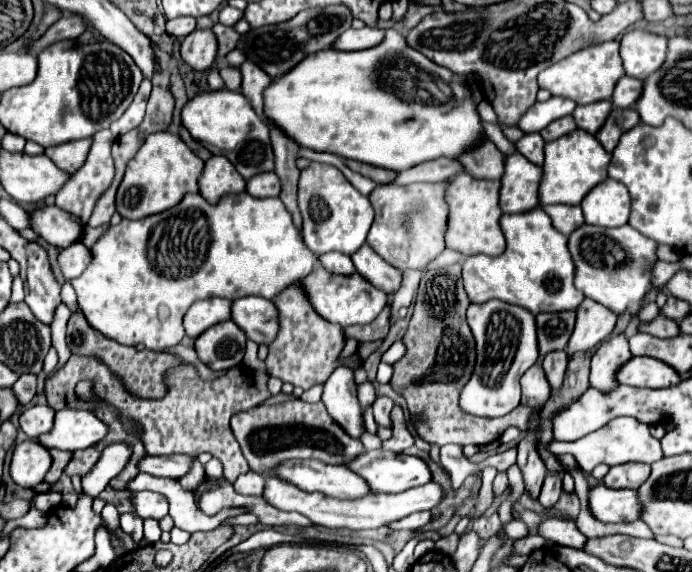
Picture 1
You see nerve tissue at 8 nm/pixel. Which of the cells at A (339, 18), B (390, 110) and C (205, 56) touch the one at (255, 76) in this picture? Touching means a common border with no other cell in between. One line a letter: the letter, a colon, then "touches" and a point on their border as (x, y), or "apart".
A: touches (261, 68)
B: touches (262, 100)
C: apart

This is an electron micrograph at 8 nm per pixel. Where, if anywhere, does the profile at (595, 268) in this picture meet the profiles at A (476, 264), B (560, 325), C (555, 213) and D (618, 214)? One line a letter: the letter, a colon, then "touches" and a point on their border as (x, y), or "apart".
A: touches (574, 269)
B: apart
C: touches (575, 229)
D: touches (605, 227)

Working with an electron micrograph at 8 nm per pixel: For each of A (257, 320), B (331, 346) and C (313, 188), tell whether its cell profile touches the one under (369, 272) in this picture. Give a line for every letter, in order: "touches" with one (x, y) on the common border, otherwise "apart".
A: apart
B: apart
C: touches (357, 250)

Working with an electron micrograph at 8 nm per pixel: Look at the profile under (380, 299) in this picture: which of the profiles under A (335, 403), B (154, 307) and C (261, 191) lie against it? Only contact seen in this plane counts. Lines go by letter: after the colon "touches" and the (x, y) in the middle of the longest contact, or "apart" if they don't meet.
A: apart
B: touches (309, 272)
C: apart

